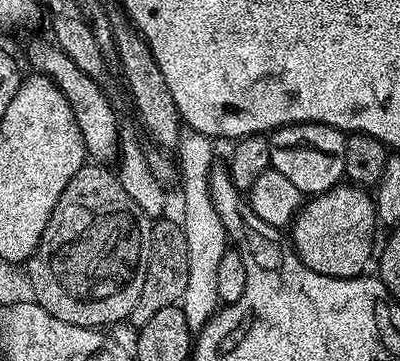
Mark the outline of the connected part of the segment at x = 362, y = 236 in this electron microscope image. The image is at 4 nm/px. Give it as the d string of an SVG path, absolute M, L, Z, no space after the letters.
M341 184L332 190L327 190L324 194L318 194L309 197L301 205L296 217L290 223L290 246L296 251L296 255L314 272L322 276L331 278L359 278L365 273L368 261L373 261L374 250L372 254L372 237L378 231L376 220L376 203L373 195L367 189L351 184Z

